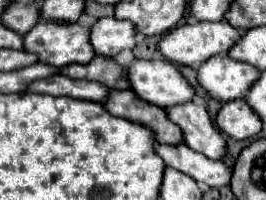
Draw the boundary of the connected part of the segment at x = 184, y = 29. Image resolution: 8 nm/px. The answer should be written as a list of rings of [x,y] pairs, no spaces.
[[[226,20],[182,24],[164,34],[160,40],[160,52],[170,62],[192,66],[196,62],[202,64],[216,54],[228,52],[240,36],[240,30],[230,26]]]

